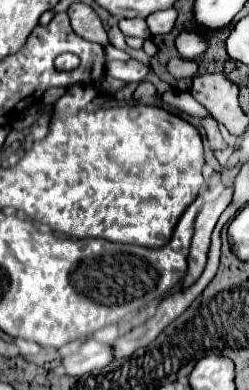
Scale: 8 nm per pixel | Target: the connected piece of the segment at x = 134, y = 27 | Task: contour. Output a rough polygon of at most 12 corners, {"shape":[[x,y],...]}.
{"shape":[[144,18],[120,20],[124,36],[150,38]]}

